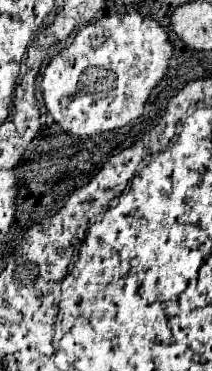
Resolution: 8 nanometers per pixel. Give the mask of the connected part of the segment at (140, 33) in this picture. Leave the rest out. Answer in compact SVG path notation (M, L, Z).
M102 16L94 24L80 28L74 42L62 48L46 66L40 82L44 106L52 120L70 136L110 132L142 114L148 94L168 68L170 56L168 32L150 16Z

